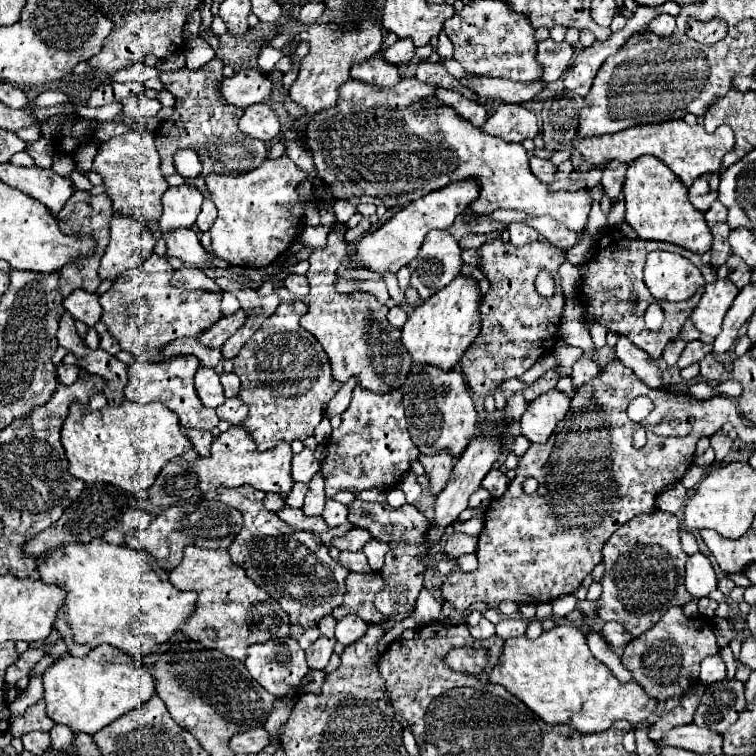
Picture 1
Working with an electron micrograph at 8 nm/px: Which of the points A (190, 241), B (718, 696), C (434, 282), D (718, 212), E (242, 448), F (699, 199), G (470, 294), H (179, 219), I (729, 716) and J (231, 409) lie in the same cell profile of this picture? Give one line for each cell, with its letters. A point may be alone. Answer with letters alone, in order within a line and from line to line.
A
B I
C
D
E
F
G
H
J

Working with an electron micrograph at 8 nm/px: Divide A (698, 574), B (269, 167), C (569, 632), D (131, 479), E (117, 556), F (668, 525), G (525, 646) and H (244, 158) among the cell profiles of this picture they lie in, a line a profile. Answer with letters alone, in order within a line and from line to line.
A
B
C G
D
E
F
H

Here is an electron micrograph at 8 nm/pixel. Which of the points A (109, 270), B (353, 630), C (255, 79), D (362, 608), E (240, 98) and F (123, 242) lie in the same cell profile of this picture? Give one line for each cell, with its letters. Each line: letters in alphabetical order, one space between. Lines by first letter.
A F
B
C E
D

